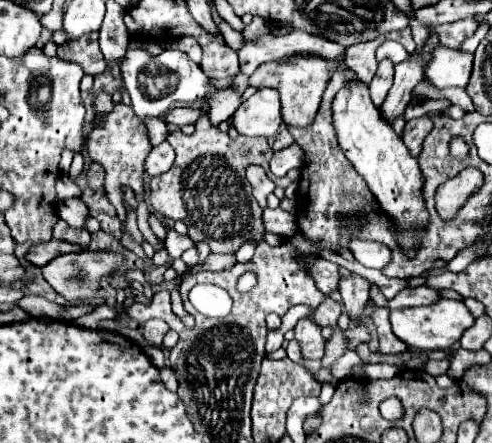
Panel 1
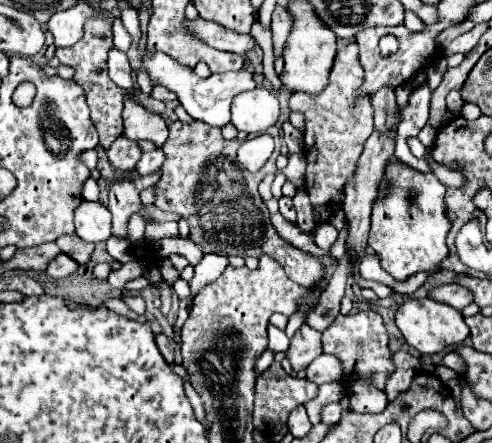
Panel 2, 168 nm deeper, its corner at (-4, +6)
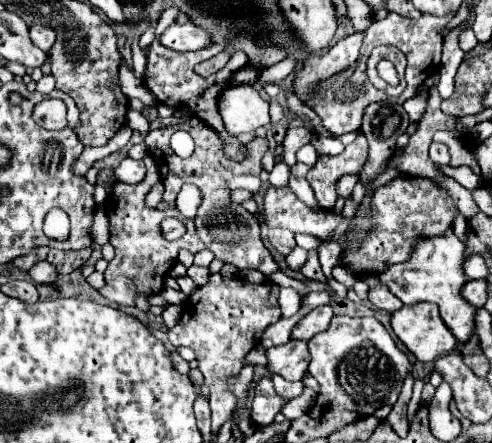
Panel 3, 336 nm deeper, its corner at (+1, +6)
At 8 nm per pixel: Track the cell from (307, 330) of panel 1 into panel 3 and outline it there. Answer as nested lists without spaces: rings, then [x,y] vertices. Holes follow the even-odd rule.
[[[290,340],[280,346],[266,350],[266,368],[270,374],[280,374],[284,380],[302,380],[310,364],[308,344],[300,340]]]

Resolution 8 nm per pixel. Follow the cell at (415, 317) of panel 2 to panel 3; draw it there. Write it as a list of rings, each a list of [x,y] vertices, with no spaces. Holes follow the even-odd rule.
[[[436,304],[402,306],[392,314],[390,322],[394,334],[420,362],[432,362],[456,348],[456,338],[440,320]]]

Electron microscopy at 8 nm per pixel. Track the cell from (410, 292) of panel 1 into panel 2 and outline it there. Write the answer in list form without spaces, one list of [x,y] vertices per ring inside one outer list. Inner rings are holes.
[[[441,284],[435,286],[433,290],[429,290],[429,298],[437,300],[437,302],[445,302],[451,304],[459,310],[463,310],[467,304],[473,302],[473,294],[467,288],[461,288],[459,284]]]

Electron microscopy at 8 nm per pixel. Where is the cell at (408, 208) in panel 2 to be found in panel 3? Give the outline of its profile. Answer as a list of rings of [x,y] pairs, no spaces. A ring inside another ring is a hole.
[[[448,230],[444,236],[422,238],[412,252],[412,258],[404,264],[394,264],[386,272],[380,274],[380,282],[390,288],[394,296],[398,296],[404,304],[414,302],[434,302],[440,308],[440,316],[444,324],[450,328],[458,344],[468,344],[474,334],[474,316],[476,308],[464,300],[462,286],[468,282],[464,270],[464,244],[458,240],[454,230]]]

